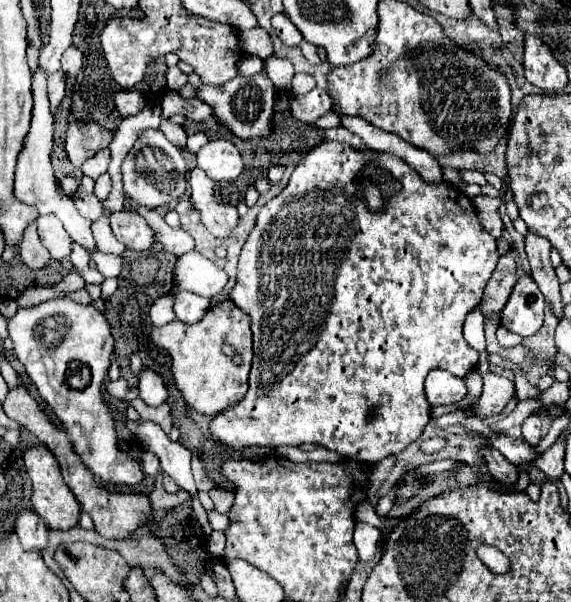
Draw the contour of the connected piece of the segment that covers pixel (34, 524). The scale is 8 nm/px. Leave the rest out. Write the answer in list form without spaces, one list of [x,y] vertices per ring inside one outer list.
[[[32,510],[18,514],[16,520],[16,536],[20,538],[24,550],[44,552],[48,548],[48,528],[42,518],[36,518]]]

